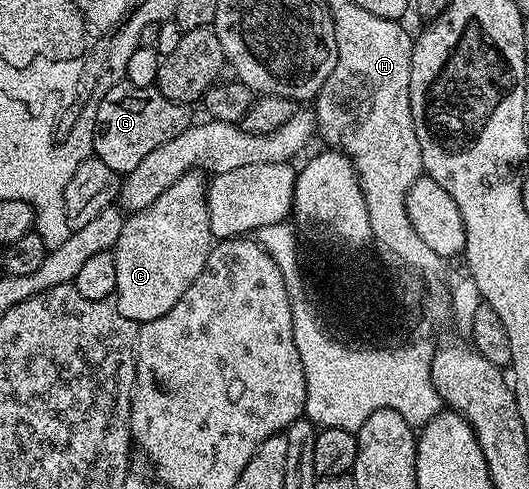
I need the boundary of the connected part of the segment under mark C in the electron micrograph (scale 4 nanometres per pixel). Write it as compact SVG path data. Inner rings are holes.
M192 171L171 184L150 207L130 214L114 247L117 287L113 304L130 321L160 318L177 303L193 279L204 269L213 248L206 180Z

